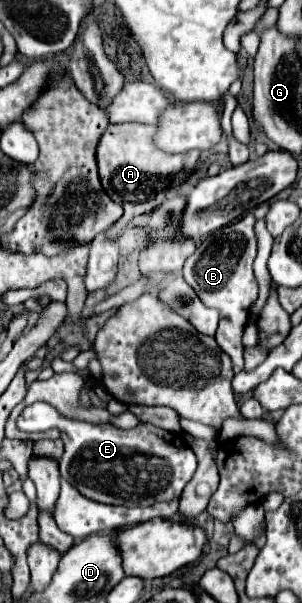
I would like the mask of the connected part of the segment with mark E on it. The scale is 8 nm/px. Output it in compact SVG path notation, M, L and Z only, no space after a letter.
M47 403L29 405L17 425L23 431L59 427L61 439L65 441L65 457L59 461L61 477L97 503L147 507L159 501L171 501L181 495L197 469L197 457L183 433L171 433L155 425L141 423L125 431L113 423L93 425L87 421L71 421L61 417Z

